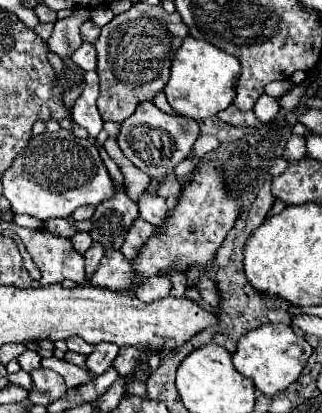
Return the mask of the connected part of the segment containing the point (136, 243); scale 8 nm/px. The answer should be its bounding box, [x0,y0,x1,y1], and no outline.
[122,219,154,263]

